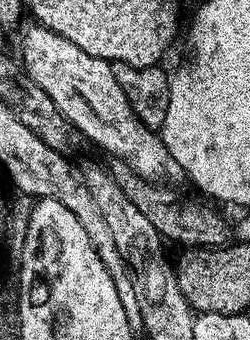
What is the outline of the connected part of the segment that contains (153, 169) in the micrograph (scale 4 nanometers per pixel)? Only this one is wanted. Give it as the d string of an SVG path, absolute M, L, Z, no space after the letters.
M33 25L22 37L19 59L31 81L35 81L51 101L55 101L55 109L63 113L66 121L95 146L113 155L109 157L127 164L144 179L177 181L173 179L182 178L179 161L171 157L160 134L154 128L146 127L133 112L131 101L123 85L119 85L113 64L108 59L91 57L91 53L83 53L83 49L67 41L67 37L59 37L40 25Z

